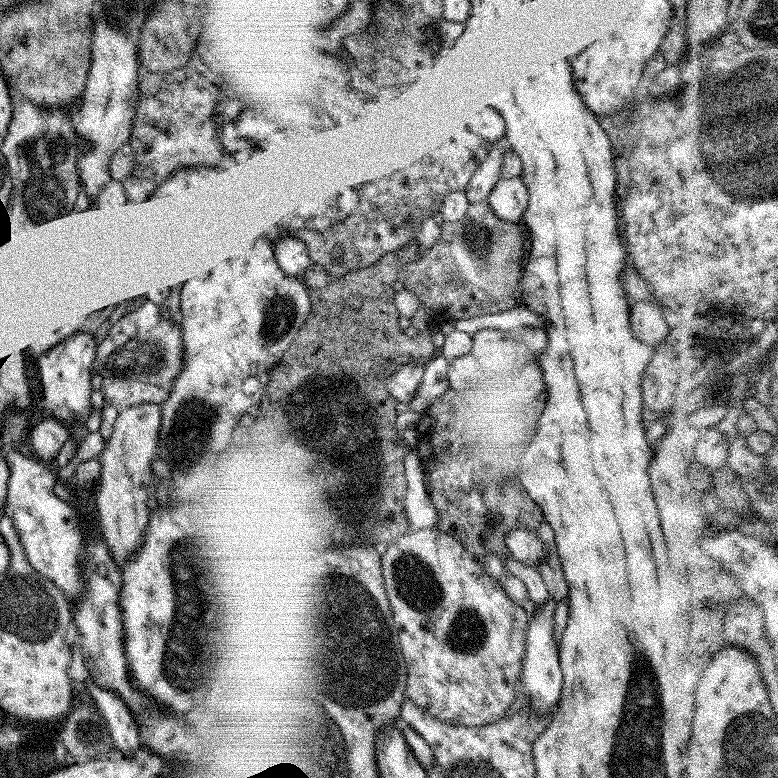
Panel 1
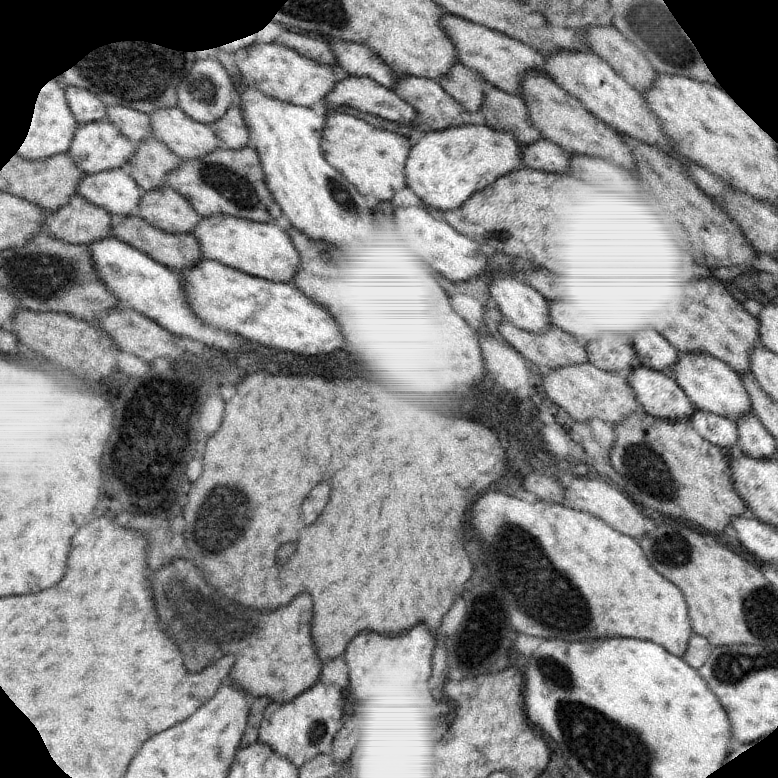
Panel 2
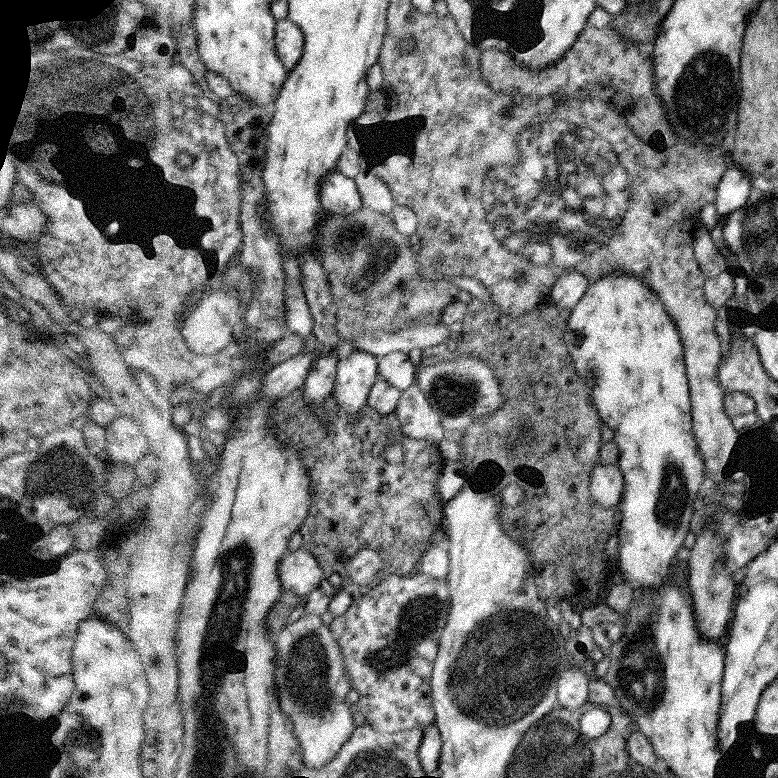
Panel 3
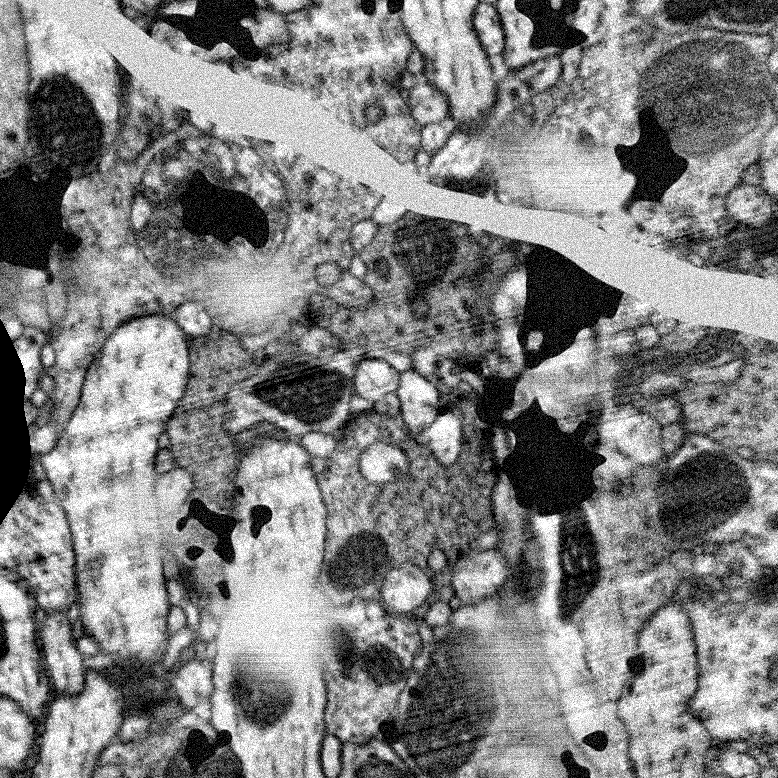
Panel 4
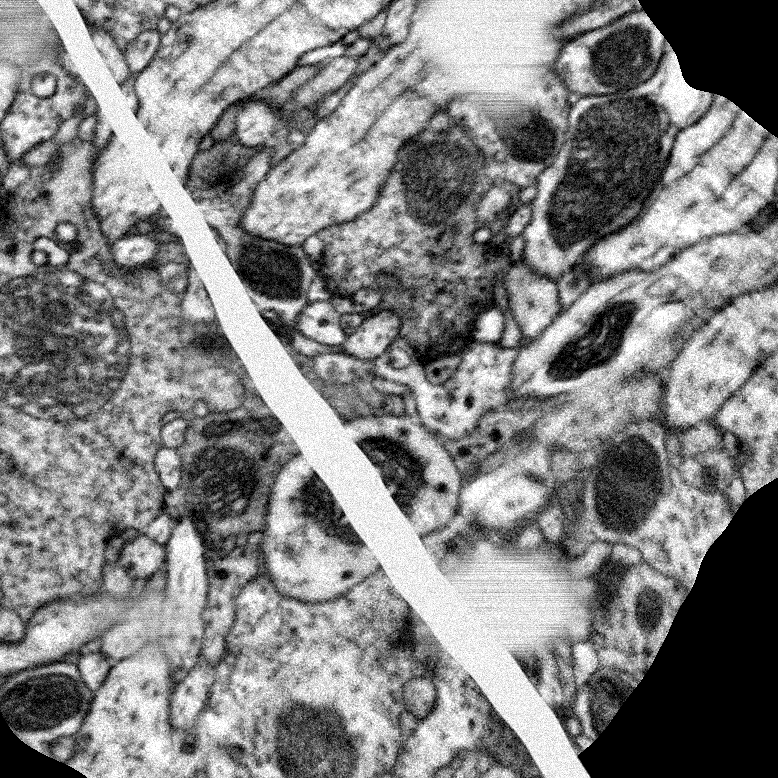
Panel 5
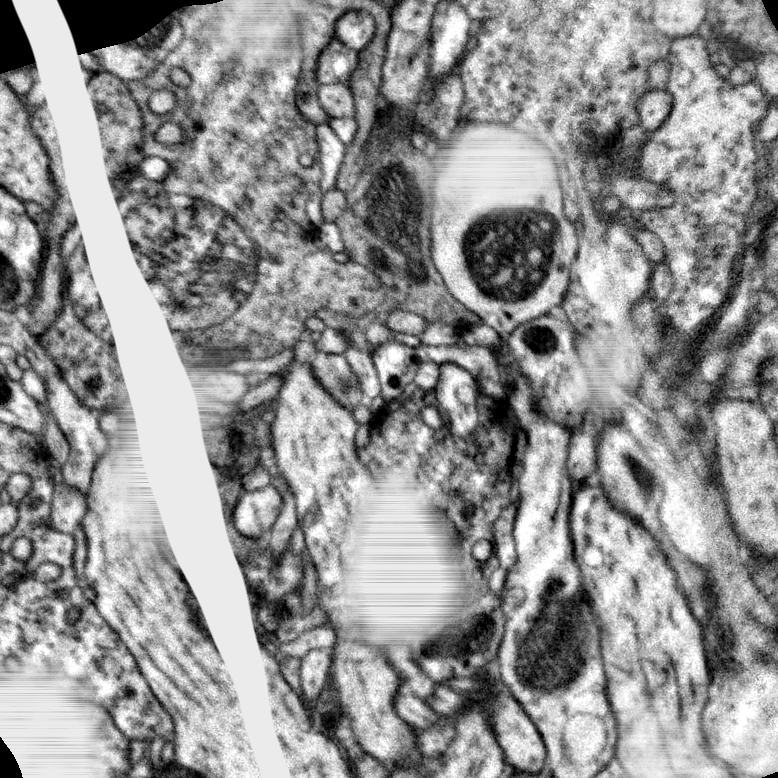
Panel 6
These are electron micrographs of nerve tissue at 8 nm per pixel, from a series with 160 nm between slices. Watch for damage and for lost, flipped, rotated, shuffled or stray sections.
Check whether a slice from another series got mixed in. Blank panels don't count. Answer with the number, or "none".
2

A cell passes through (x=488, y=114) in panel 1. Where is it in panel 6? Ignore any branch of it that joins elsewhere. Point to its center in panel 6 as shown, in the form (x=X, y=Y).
(x=336, y=98)

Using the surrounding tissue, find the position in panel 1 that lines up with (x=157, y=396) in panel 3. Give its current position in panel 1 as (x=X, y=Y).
(x=689, y=384)

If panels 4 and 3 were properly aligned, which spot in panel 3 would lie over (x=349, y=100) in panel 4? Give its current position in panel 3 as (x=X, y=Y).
(x=437, y=121)

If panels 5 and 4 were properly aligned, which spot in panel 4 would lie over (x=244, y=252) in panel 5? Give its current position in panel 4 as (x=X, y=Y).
(x=264, y=376)

